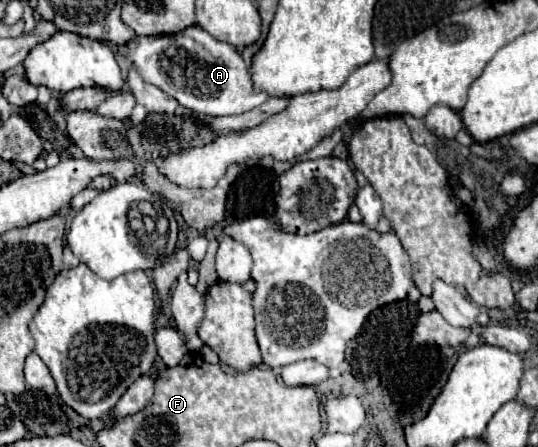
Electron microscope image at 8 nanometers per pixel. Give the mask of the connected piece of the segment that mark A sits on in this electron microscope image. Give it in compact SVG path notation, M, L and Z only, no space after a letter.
M189 26L177 34L169 36L137 36L123 44L123 52L129 58L131 66L141 74L141 78L149 84L155 84L175 100L179 100L181 106L201 114L201 116L231 116L231 114L243 114L253 110L257 104L263 104L269 96L265 92L253 92L251 72L239 52L227 44L215 40L209 32L205 32L199 26Z

